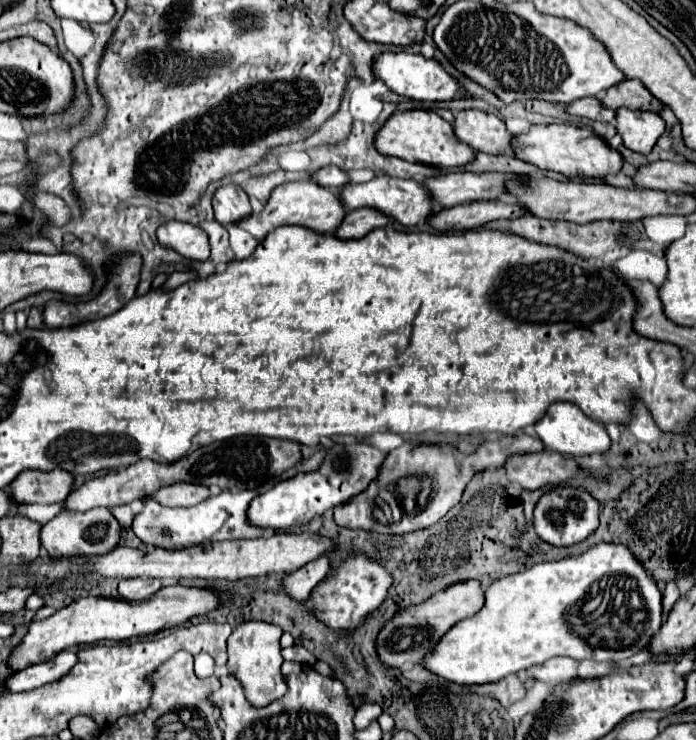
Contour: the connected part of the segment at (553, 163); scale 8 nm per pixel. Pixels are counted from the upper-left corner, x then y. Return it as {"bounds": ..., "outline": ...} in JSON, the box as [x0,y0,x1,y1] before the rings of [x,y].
{"bounds":[514,124,624,178],"outline":[[[536,124],[528,134],[518,134],[514,138],[516,158],[536,164],[544,170],[556,170],[568,178],[604,178],[608,174],[618,174],[624,166],[624,156],[610,148],[606,140],[588,128],[576,128],[574,124]]]}

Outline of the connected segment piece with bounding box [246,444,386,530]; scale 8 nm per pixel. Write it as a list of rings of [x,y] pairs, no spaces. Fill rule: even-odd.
[[[334,444],[316,472],[296,474],[294,478],[282,480],[272,490],[256,496],[246,510],[248,522],[270,530],[290,530],[294,526],[308,524],[312,518],[322,516],[328,508],[344,504],[354,494],[366,490],[366,486],[376,478],[378,466],[384,458],[386,454],[378,452],[370,444]]]

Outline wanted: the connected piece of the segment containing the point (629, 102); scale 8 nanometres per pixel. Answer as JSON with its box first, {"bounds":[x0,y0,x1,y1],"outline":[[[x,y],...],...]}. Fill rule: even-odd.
{"bounds":[602,80,664,112],"outline":[[[626,80],[620,82],[618,86],[612,86],[602,96],[602,104],[612,110],[630,108],[630,110],[660,112],[664,108],[664,104],[658,98],[654,98],[654,94],[650,94],[650,90],[638,80]]]}

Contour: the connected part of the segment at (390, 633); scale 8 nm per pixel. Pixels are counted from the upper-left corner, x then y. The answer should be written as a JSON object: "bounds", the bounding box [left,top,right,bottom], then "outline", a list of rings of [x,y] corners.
{"bounds":[376,580,484,668],"outline":[[[466,580],[466,582],[458,582],[442,592],[436,592],[434,596],[426,598],[420,604],[408,606],[404,610],[398,610],[390,622],[386,622],[378,636],[376,636],[376,654],[380,658],[380,662],[386,668],[400,668],[406,662],[418,664],[438,642],[438,638],[442,638],[442,634],[446,634],[446,630],[450,630],[450,626],[454,626],[456,622],[474,616],[484,602],[484,592],[480,588],[480,584],[476,580]]]}

